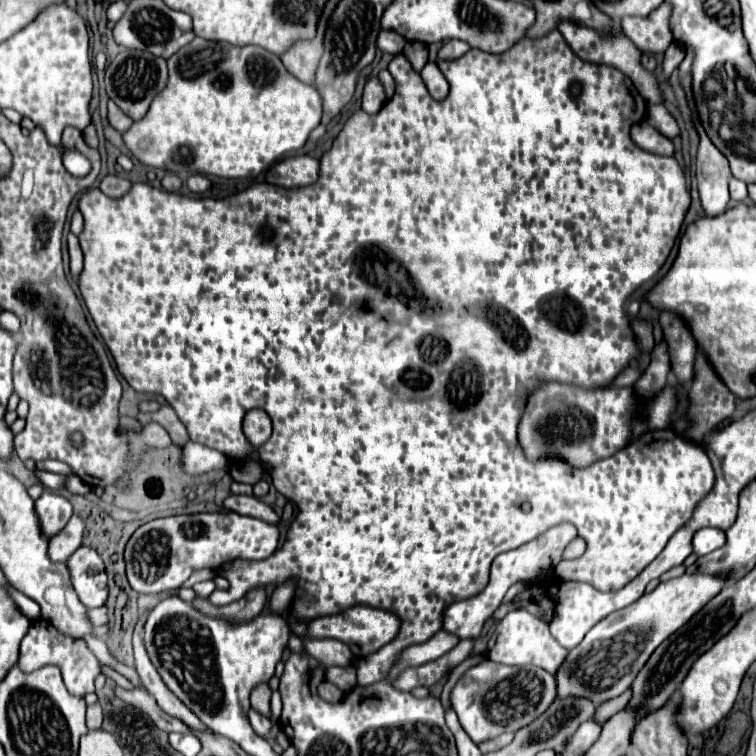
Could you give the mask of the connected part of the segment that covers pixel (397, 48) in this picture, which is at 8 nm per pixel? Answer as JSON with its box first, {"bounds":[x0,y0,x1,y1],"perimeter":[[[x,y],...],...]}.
{"bounds":[378,31,406,55],"perimeter":[[[380,31],[380,35],[378,35],[378,47],[384,51],[384,53],[390,53],[390,55],[398,55],[402,49],[404,49],[404,45],[406,45],[406,41],[398,35],[398,33],[392,33],[392,31]]]}

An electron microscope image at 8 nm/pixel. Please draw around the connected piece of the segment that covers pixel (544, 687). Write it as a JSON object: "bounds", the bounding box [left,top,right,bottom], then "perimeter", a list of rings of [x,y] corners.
{"bounds":[450,659,556,743],"perimeter":[[[490,659],[468,669],[468,673],[456,683],[450,695],[462,729],[476,743],[496,739],[498,735],[508,731],[516,733],[520,727],[526,727],[528,723],[538,719],[554,699],[556,677],[548,671],[534,665],[500,665],[492,663]]]}

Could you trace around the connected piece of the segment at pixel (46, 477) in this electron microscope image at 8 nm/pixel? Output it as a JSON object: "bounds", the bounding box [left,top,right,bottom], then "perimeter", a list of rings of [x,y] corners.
{"bounds":[34,471,64,489],"perimeter":[[[34,471],[34,475],[50,489],[64,489],[64,477],[56,475],[56,473],[48,473],[48,471]]]}

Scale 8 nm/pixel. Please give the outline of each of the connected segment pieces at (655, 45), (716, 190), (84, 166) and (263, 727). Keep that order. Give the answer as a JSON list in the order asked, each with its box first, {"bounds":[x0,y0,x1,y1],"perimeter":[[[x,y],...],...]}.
[{"bounds":[620,1,672,53],"perimeter":[[[664,1],[650,15],[640,19],[622,19],[620,25],[624,29],[624,35],[628,35],[628,39],[632,39],[632,43],[642,53],[658,53],[658,49],[668,49],[668,45],[672,43],[670,13],[672,5]]]},{"bounds":[698,137,730,215],"perimeter":[[[708,137],[700,141],[698,149],[698,191],[702,199],[702,207],[706,209],[706,215],[720,215],[728,201],[728,179],[730,179],[730,167],[728,159],[712,145]]]},{"bounds":[64,151,90,175],"perimeter":[[[66,151],[64,153],[64,167],[72,173],[72,175],[86,175],[88,171],[90,171],[90,161],[88,159],[84,159],[84,155],[82,153],[78,153],[78,151]]]},{"bounds":[250,709,272,737],"perimeter":[[[250,709],[250,725],[254,727],[254,731],[258,733],[258,735],[262,735],[262,737],[266,737],[268,735],[268,731],[272,729],[272,723],[268,723],[268,719],[264,717],[264,715],[260,715],[260,713],[256,713],[254,709]]]}]

